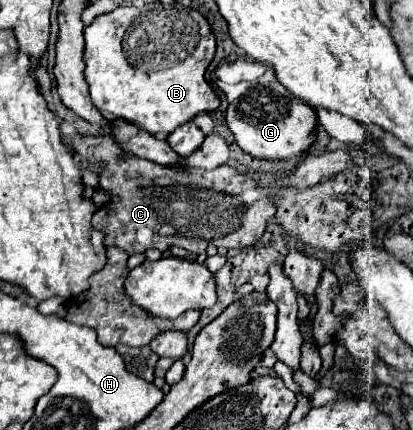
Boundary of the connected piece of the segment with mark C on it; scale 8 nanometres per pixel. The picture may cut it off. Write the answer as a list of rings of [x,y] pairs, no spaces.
[[[65,137],[65,143],[75,149],[77,155],[83,159],[91,159],[93,169],[99,171],[99,187],[109,191],[111,197],[119,197],[121,201],[111,201],[107,207],[107,219],[95,219],[93,227],[107,233],[105,247],[117,245],[129,255],[133,253],[145,253],[147,249],[159,249],[167,251],[169,247],[177,245],[191,253],[203,253],[207,245],[225,247],[225,249],[245,249],[251,247],[255,241],[261,239],[269,219],[275,215],[275,195],[267,193],[263,187],[255,183],[253,177],[247,173],[237,171],[235,167],[223,165],[213,171],[205,169],[193,169],[187,167],[187,171],[171,171],[171,167],[161,167],[153,161],[135,157],[125,153],[111,137]]]

